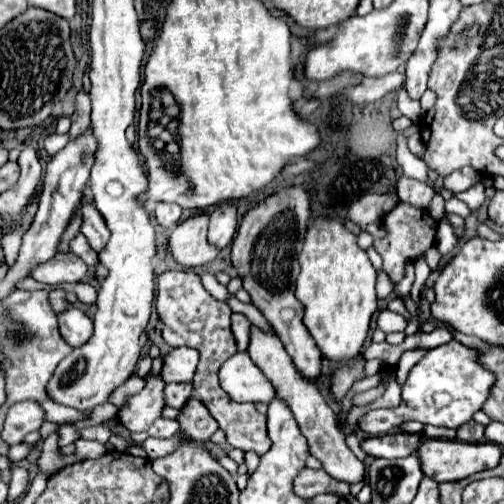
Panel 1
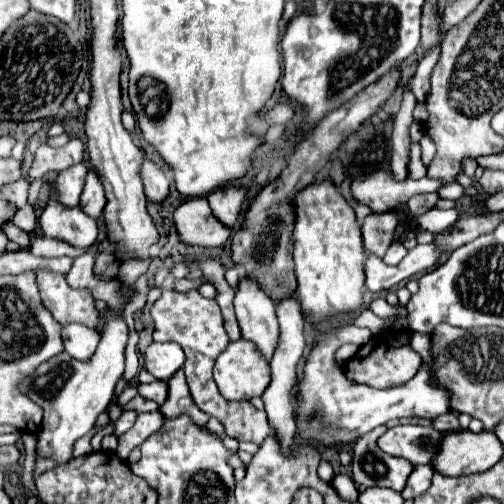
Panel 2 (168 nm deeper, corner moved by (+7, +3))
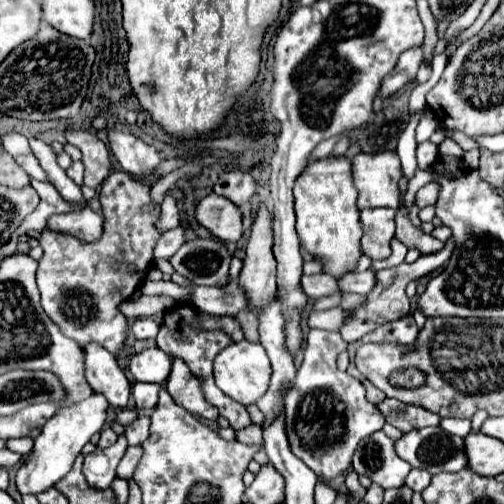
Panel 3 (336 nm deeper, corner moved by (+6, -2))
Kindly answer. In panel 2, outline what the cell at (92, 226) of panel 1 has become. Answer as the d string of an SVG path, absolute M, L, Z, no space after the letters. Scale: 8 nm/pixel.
M87 172L87 176L85 176L81 208L95 220L101 216L101 208L105 208L105 192L101 192L101 180L97 180L97 176L93 176L93 172Z

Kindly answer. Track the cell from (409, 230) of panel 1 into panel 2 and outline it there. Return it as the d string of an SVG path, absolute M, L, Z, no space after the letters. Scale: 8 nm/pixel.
M395 212L371 213L362 223L363 244L369 252L383 258L389 242L393 238L393 230L399 224Z

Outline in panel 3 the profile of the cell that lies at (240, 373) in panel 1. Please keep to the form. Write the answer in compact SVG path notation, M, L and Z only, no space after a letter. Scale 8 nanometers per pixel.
M246 339L228 345L226 349L222 349L216 359L214 359L214 379L216 385L234 401L242 403L244 407L256 403L268 389L270 385L270 375L272 375L272 367L270 367L270 359L266 355L266 349L260 343L250 343Z

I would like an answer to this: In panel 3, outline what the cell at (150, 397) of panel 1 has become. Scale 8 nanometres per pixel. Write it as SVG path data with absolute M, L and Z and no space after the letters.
M118 435L118 441L108 449L94 449L84 459L86 481L96 489L106 489L116 477L116 465L126 451L126 435Z

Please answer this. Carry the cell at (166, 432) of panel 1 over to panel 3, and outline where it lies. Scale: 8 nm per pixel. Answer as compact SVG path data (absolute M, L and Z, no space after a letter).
M138 417L136 421L132 421L126 427L128 445L142 445L142 441L146 441L146 437L148 437L148 427L150 427L150 419L148 417Z

